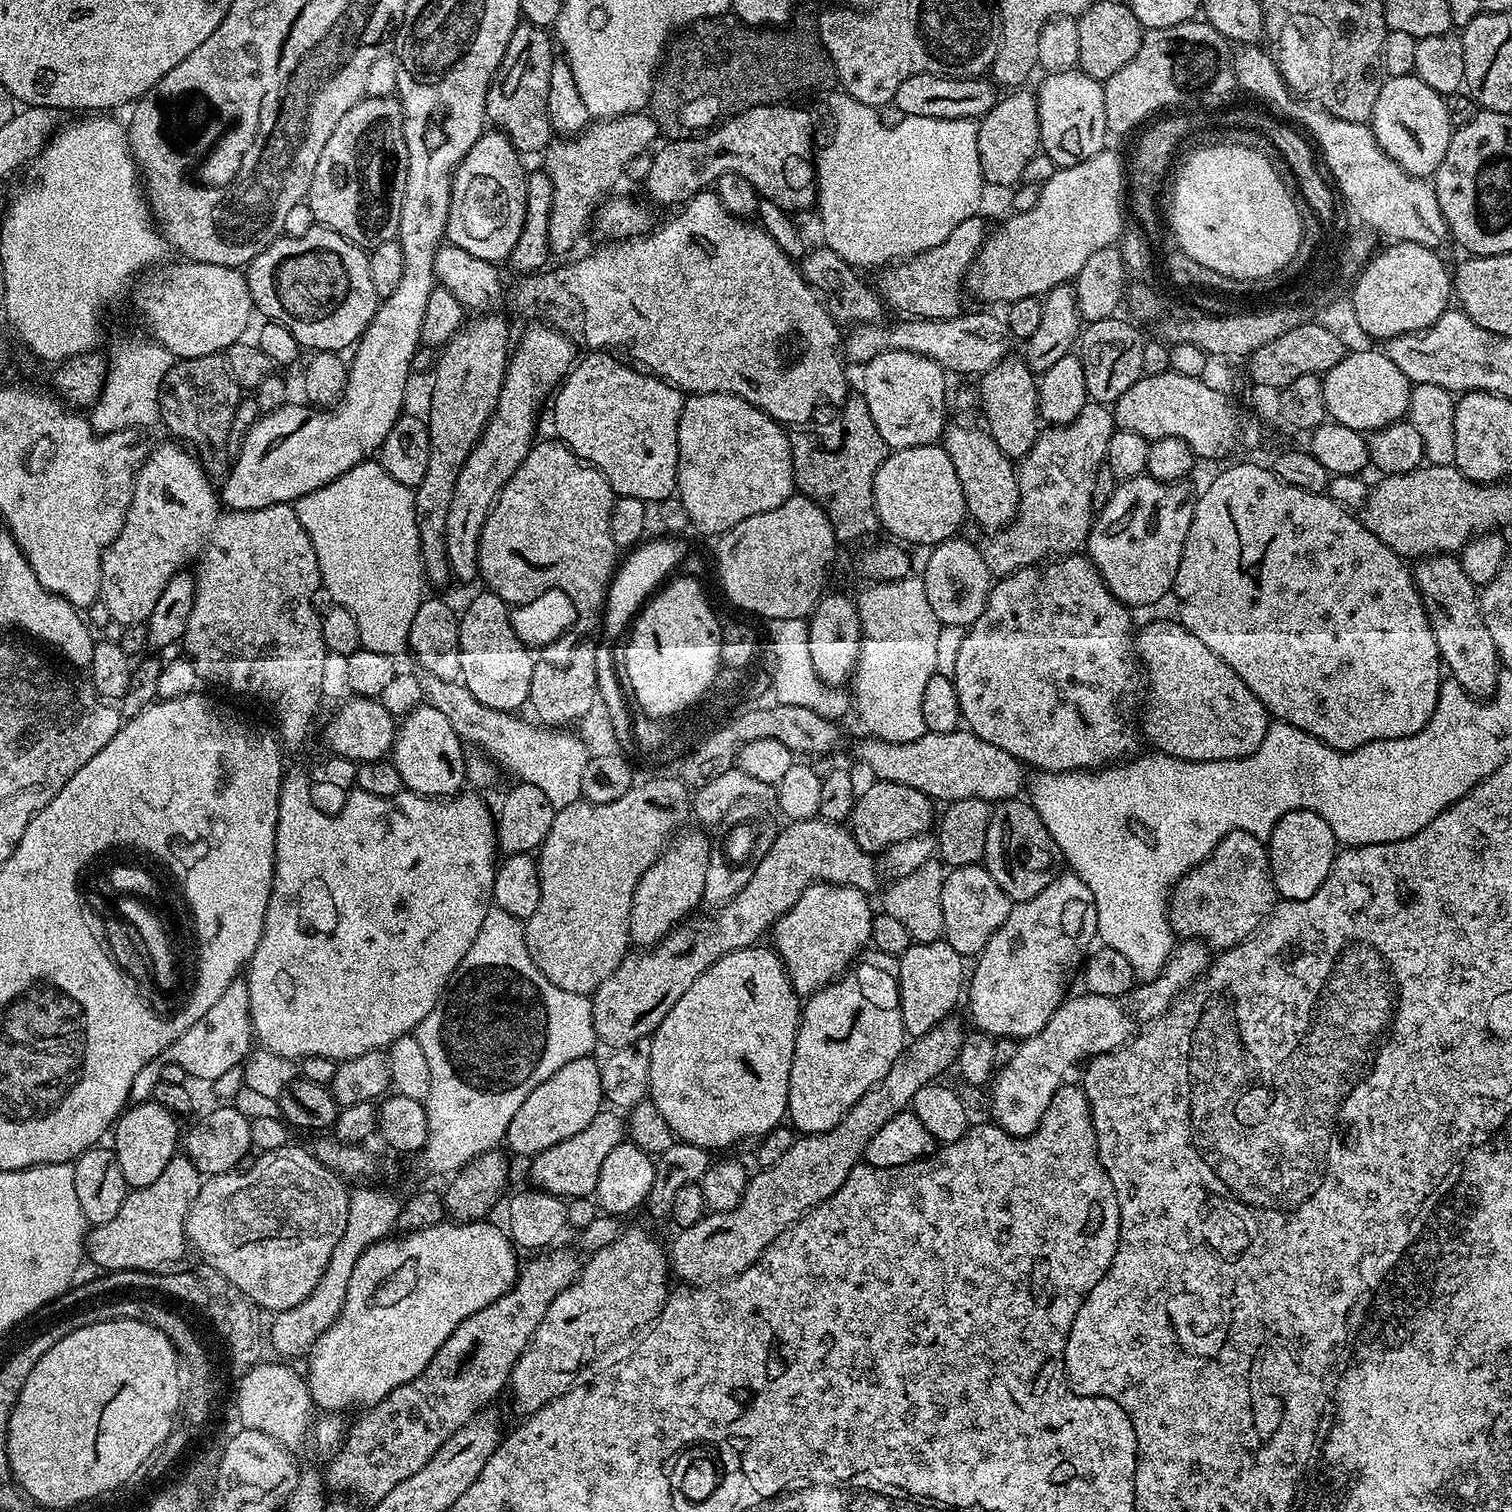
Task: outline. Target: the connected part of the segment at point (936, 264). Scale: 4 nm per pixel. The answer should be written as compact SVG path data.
M977 214L966 218L966 222L959 224L950 238L946 238L946 242L922 254L881 267L878 272L880 277L874 280L874 287L885 305L891 311L893 308L900 312L896 314L917 320L949 320L961 315L965 307L968 268L984 244L986 235L982 217L983 215Z

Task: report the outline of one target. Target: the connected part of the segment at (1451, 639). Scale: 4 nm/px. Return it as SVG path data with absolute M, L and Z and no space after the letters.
M1437 554L1421 559L1415 565L1414 579L1416 588L1424 603L1430 626L1434 630L1434 638L1438 642L1440 659L1443 667L1450 671L1451 679L1460 683L1464 689L1477 698L1491 698L1496 694L1496 683L1502 671L1502 661L1496 652L1494 638L1490 638L1490 630L1486 630L1486 622L1480 613L1480 592L1470 578L1466 578L1466 570L1462 570L1459 559L1452 554Z

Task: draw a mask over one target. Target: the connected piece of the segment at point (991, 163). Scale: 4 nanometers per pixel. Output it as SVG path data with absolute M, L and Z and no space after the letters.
M1012 90L1009 96L1001 95L997 99L996 105L978 120L978 162L982 166L985 185L1009 184L1015 185L1020 180L1022 170L1026 167L1026 162L1041 151L1040 146L1040 119L1038 118L1038 106L1036 97L1031 91Z

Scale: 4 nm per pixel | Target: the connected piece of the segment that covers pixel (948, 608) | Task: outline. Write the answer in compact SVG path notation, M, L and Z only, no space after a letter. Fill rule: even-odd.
M953 538L944 540L931 549L928 561L924 564L922 579L926 586L926 598L940 619L941 625L973 624L982 614L988 601L988 590L994 580L984 561L984 553L968 540Z

